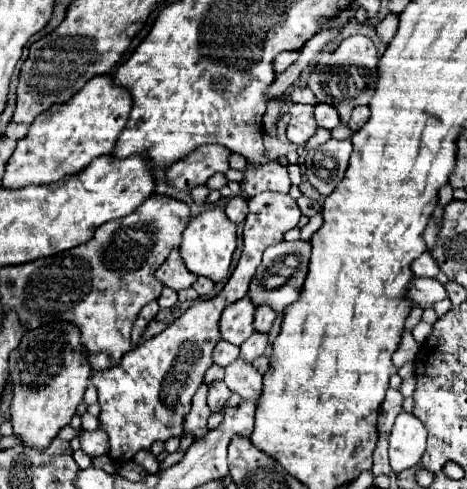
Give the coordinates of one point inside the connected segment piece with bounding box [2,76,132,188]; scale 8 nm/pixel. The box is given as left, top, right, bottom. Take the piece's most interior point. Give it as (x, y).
(62, 141)

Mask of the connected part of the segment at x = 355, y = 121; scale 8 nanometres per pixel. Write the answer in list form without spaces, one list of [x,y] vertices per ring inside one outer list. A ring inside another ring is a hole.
[[[356,106],[352,112],[352,118],[348,122],[348,128],[352,132],[358,132],[368,122],[368,118],[370,118],[370,108],[368,106]]]

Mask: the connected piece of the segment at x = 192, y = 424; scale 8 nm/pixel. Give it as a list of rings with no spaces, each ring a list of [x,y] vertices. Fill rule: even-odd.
[[[202,384],[198,388],[198,392],[194,394],[194,400],[192,400],[192,410],[190,414],[186,416],[186,430],[184,434],[194,434],[194,438],[198,440],[202,434],[208,432],[206,428],[206,420],[210,418],[210,408],[206,404],[206,396],[208,396],[208,386]]]

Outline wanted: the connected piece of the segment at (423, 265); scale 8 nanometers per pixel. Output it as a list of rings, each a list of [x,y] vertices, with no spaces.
[[[426,252],[422,256],[418,256],[412,264],[410,264],[410,270],[414,276],[436,276],[440,272],[438,264],[434,262],[434,258]]]

